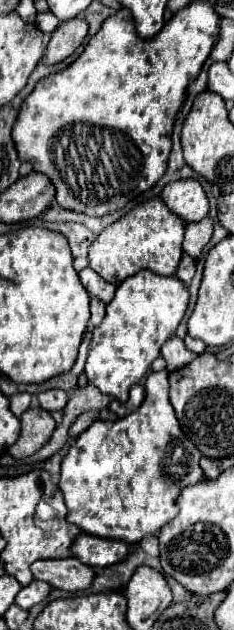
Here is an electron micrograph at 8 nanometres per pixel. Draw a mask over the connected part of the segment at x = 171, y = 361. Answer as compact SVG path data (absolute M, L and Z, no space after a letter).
M171 337L161 347L161 355L167 361L167 371L177 371L177 369L185 367L187 363L191 363L197 357L195 353L191 353L189 349L185 349L183 339L179 339L179 337Z

